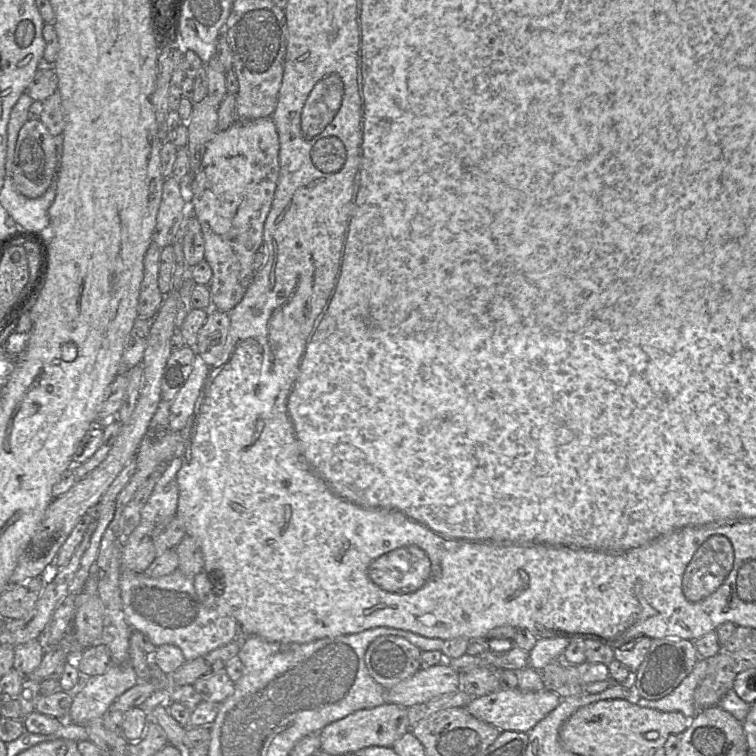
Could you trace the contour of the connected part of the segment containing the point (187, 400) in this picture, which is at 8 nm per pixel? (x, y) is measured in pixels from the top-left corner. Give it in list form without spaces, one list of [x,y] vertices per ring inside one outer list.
[[[196,354],[188,379],[170,403],[169,422],[172,430],[181,431],[190,423],[208,367],[202,357]]]

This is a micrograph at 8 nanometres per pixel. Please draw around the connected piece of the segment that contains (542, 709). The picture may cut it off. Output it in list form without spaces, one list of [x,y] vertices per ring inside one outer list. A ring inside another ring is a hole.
[[[518,688],[499,689],[485,696],[474,698],[466,708],[475,718],[495,726],[500,731],[511,730],[527,733],[554,710],[561,700],[556,693],[546,689],[543,691],[521,691]]]

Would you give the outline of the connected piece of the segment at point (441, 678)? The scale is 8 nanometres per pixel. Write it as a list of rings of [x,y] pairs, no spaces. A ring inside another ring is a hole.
[[[444,661],[428,669],[419,669],[411,677],[386,690],[386,703],[411,707],[459,691],[459,674]]]

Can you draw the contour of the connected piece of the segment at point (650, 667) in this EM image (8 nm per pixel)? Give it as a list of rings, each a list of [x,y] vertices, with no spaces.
[[[678,638],[653,639],[643,662],[630,678],[634,697],[658,700],[668,695],[690,674],[698,658],[693,641]]]

